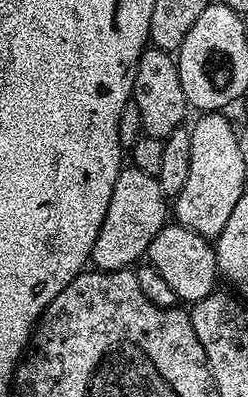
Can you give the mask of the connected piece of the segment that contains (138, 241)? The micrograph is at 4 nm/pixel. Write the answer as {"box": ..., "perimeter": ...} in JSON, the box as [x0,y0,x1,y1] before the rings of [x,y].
{"box":[89,165,168,271],"perimeter":[[[133,165],[123,166],[122,172],[116,177],[112,201],[108,201],[108,213],[104,213],[104,225],[100,225],[100,233],[94,242],[89,262],[99,271],[133,268],[139,262],[137,259],[149,252],[156,233],[160,233],[160,229],[167,226],[167,223],[168,196],[160,189],[157,178],[148,173],[140,173],[140,169]]]}

